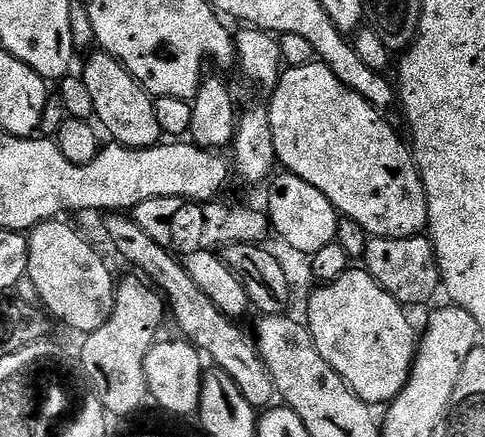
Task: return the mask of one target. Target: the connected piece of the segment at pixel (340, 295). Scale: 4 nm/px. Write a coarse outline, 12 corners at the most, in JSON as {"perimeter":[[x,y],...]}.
{"perimeter":[[363,267],[319,285],[306,327],[369,406],[406,386],[418,332]]}

